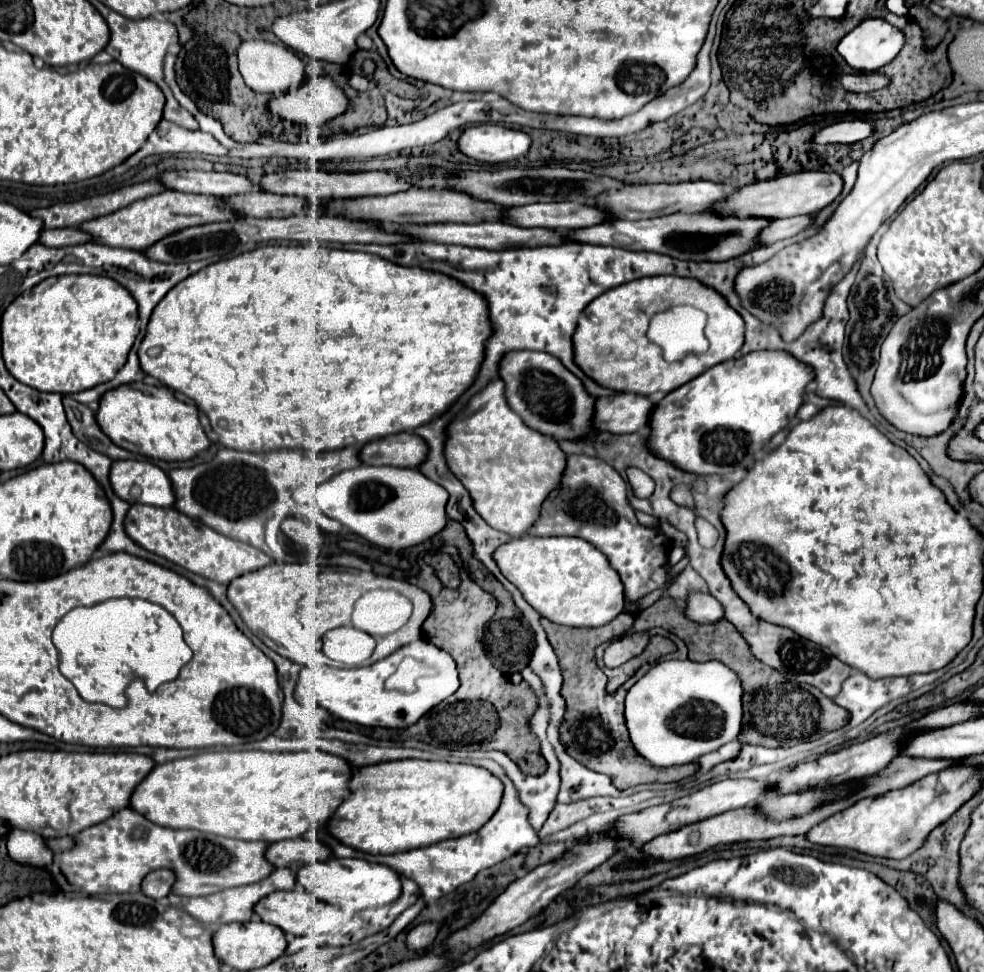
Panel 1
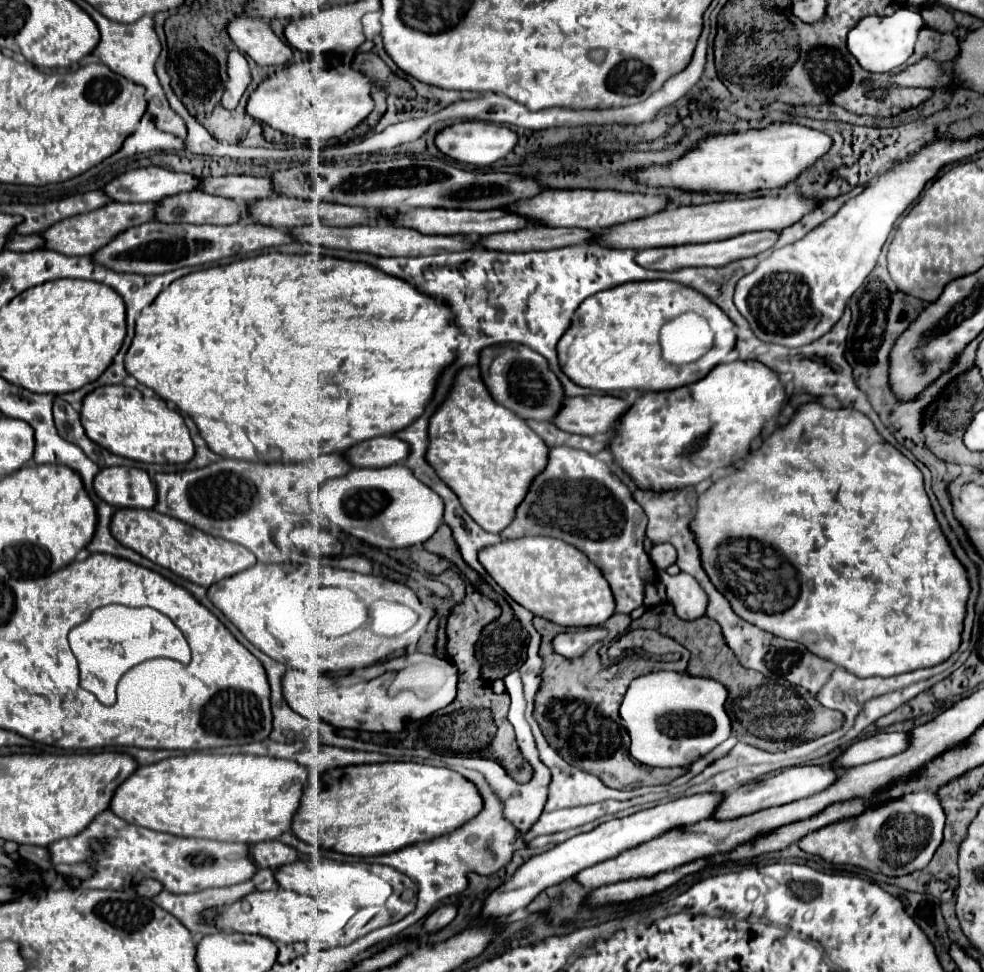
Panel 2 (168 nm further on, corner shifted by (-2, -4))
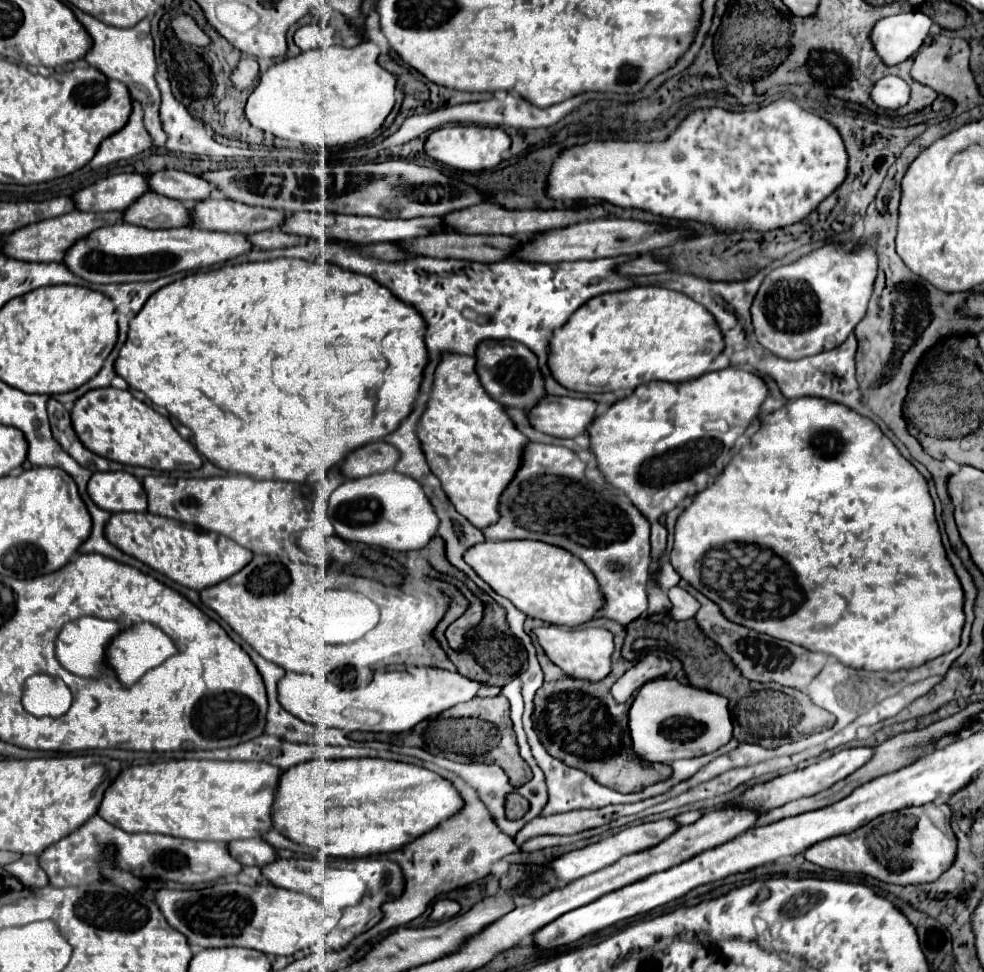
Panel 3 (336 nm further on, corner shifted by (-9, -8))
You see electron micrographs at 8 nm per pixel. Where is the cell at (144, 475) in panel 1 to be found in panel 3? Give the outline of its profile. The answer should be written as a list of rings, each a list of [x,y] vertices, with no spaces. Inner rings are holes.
[[[94,472],[86,486],[92,502],[114,512],[146,512],[146,494],[140,480],[128,472]]]

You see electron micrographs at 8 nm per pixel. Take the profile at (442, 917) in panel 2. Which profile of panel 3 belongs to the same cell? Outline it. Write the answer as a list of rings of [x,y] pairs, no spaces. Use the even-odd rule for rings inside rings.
[[[444,898],[444,900],[436,900],[436,902],[434,902],[430,918],[432,918],[434,922],[442,922],[442,920],[448,920],[448,918],[456,916],[458,912],[460,912],[460,904],[454,902],[454,900]]]

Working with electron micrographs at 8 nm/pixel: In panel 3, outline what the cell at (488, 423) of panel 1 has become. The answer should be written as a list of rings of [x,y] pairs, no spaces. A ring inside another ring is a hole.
[[[442,352],[442,360],[434,372],[428,408],[420,416],[416,434],[430,470],[438,476],[442,490],[454,504],[456,512],[468,518],[476,528],[486,528],[498,520],[498,498],[502,490],[508,486],[508,482],[514,478],[516,470],[520,468],[528,438],[516,430],[502,404],[498,404],[486,394],[474,372],[474,364],[476,364],[474,356]]]

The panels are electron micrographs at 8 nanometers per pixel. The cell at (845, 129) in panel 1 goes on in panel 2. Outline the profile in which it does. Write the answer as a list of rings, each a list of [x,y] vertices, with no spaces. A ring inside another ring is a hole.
[[[771,124],[759,132],[721,134],[707,138],[683,158],[667,166],[655,166],[639,172],[637,178],[649,186],[677,186],[685,190],[745,194],[759,188],[777,188],[789,184],[807,166],[821,158],[829,146],[833,146],[833,138],[825,132],[797,124]]]

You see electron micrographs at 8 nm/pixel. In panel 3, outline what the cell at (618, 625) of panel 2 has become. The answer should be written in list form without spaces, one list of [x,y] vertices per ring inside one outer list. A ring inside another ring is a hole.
[[[610,622],[610,626],[616,626],[614,670],[606,680],[596,682],[596,684],[586,682],[586,680],[568,678],[556,664],[548,660],[544,650],[534,640],[538,662],[544,672],[544,684],[536,692],[532,720],[534,720],[534,730],[542,746],[548,750],[548,754],[552,754],[554,758],[562,760],[564,764],[572,768],[580,768],[582,772],[588,772],[598,784],[608,786],[616,792],[628,794],[628,792],[638,792],[654,782],[666,780],[672,774],[672,770],[666,764],[650,764],[650,768],[642,766],[642,762],[632,754],[632,740],[628,732],[630,700],[620,704],[610,694],[610,686],[632,666],[632,662],[620,656],[620,648],[626,636],[624,626],[616,622]]]

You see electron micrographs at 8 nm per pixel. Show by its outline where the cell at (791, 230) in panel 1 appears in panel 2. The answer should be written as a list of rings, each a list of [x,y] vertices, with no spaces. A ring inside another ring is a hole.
[[[759,230],[759,232],[747,232],[747,234],[739,234],[727,240],[713,240],[713,242],[703,242],[703,244],[683,244],[683,246],[665,246],[665,248],[645,248],[639,250],[637,254],[637,264],[641,264],[643,268],[651,268],[651,270],[679,270],[685,266],[725,266],[733,260],[743,260],[743,258],[751,258],[755,254],[761,254],[769,248],[773,248],[773,244],[777,242],[779,232],[775,230]]]

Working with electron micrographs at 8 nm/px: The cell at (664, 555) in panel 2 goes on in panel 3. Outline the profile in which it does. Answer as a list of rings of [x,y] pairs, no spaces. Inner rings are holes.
[[[824,398],[788,400],[780,410],[760,418],[760,430],[750,436],[750,442],[732,458],[718,480],[692,498],[692,504],[678,516],[674,526],[674,548],[670,552],[674,570],[698,592],[716,602],[722,614],[734,624],[748,626],[760,634],[788,640],[812,652],[836,656],[850,668],[864,670],[900,670],[914,668],[944,652],[950,652],[960,642],[964,626],[964,592],[946,558],[940,540],[940,530],[934,518],[934,504],[924,476],[898,452],[888,436],[868,418],[854,410]]]

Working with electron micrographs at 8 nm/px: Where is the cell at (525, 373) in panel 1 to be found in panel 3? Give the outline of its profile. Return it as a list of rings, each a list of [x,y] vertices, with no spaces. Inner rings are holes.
[[[482,340],[476,346],[476,374],[480,376],[484,390],[506,408],[516,406],[530,410],[544,396],[544,380],[538,370],[536,354],[518,342]]]

